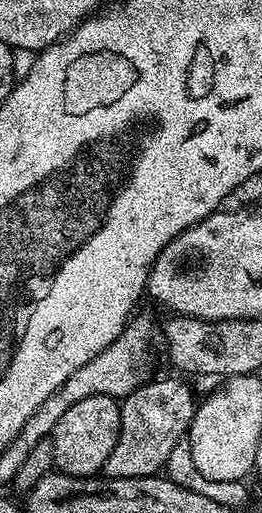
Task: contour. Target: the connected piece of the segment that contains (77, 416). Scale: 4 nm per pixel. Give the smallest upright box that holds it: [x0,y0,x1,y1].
[54,396,121,478]

